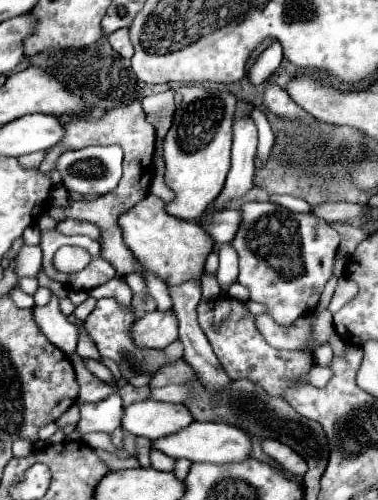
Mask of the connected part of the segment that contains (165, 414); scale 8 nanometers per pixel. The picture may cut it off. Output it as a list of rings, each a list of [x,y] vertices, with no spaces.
[[[147,399],[125,409],[121,427],[133,435],[157,441],[189,427],[193,421],[191,411],[183,403],[159,403]]]

